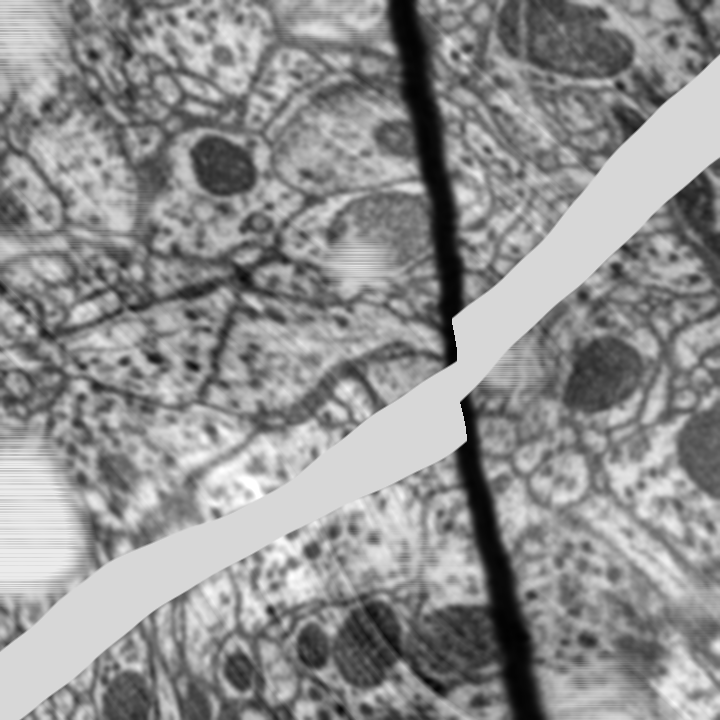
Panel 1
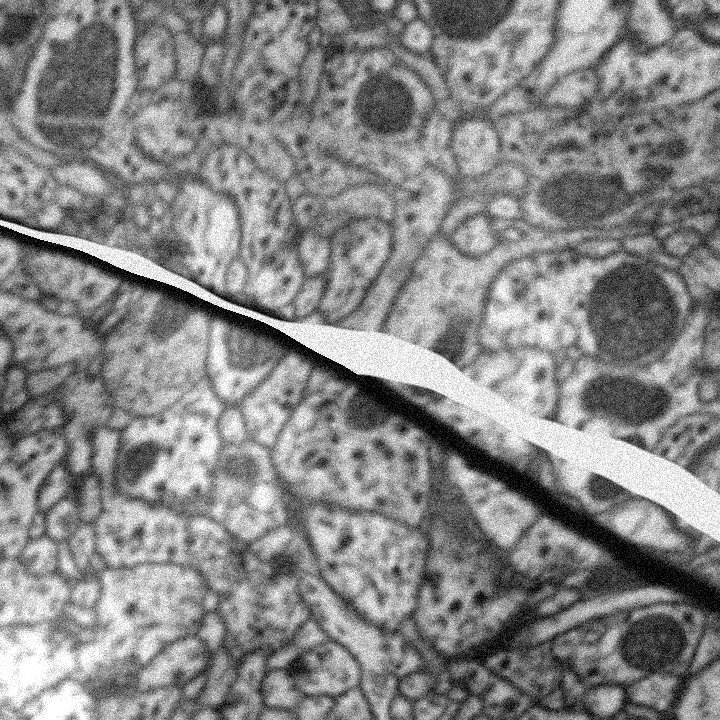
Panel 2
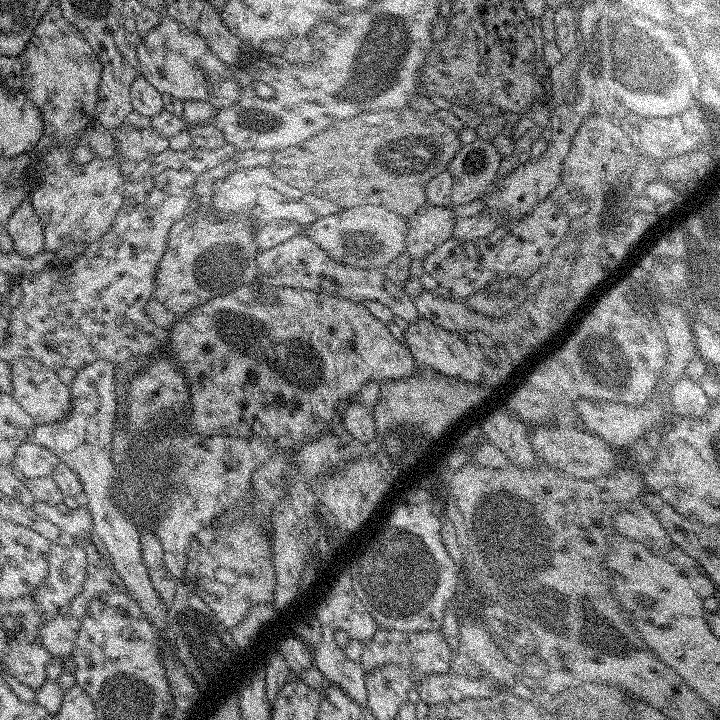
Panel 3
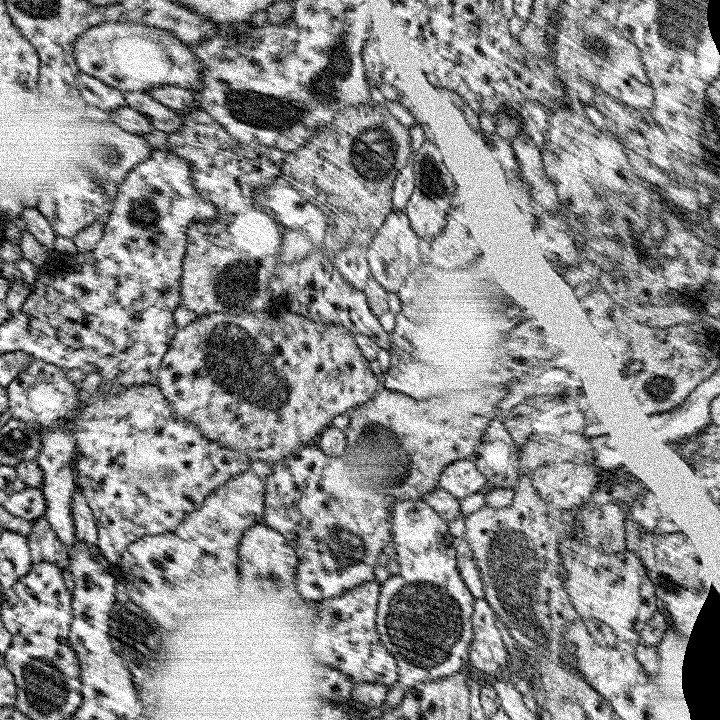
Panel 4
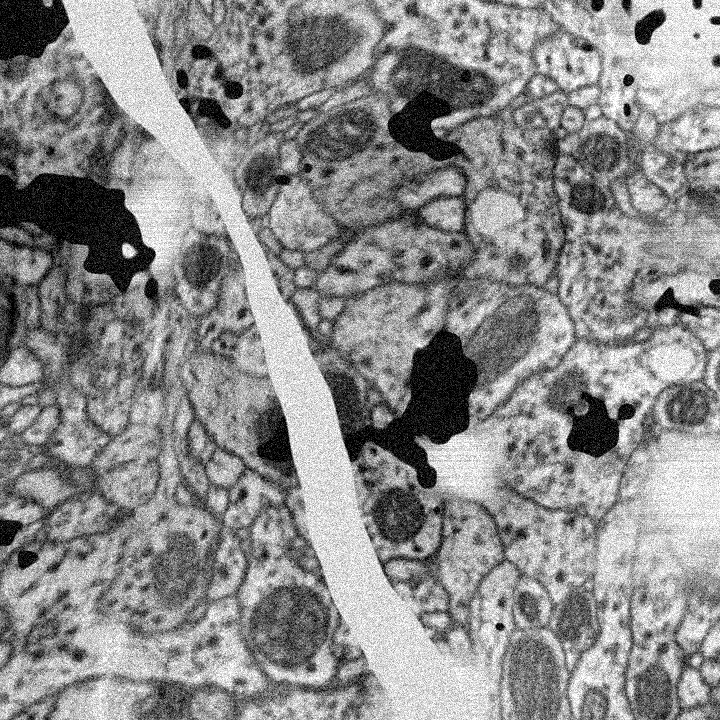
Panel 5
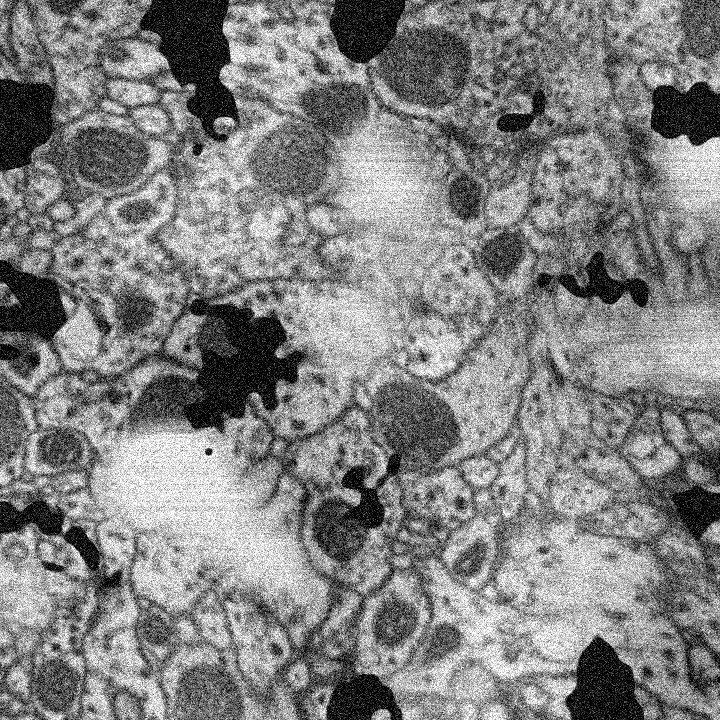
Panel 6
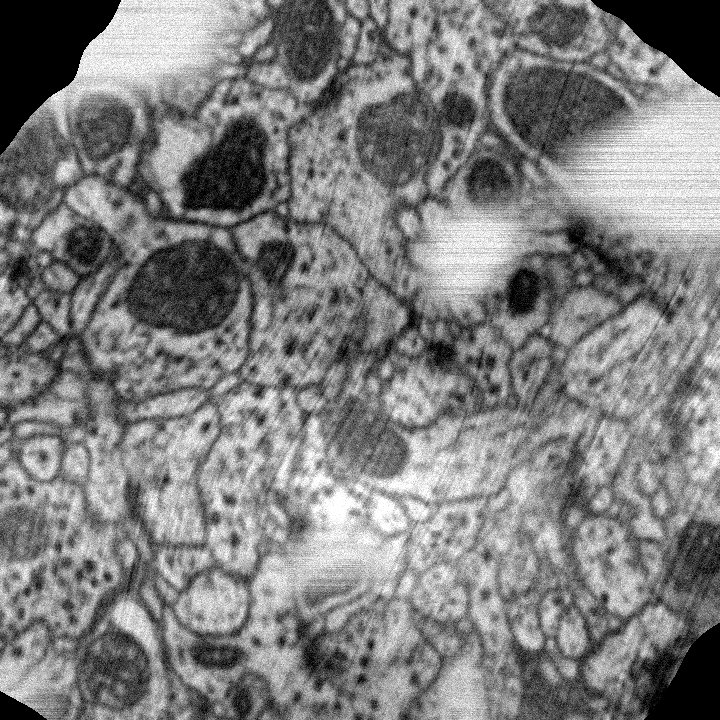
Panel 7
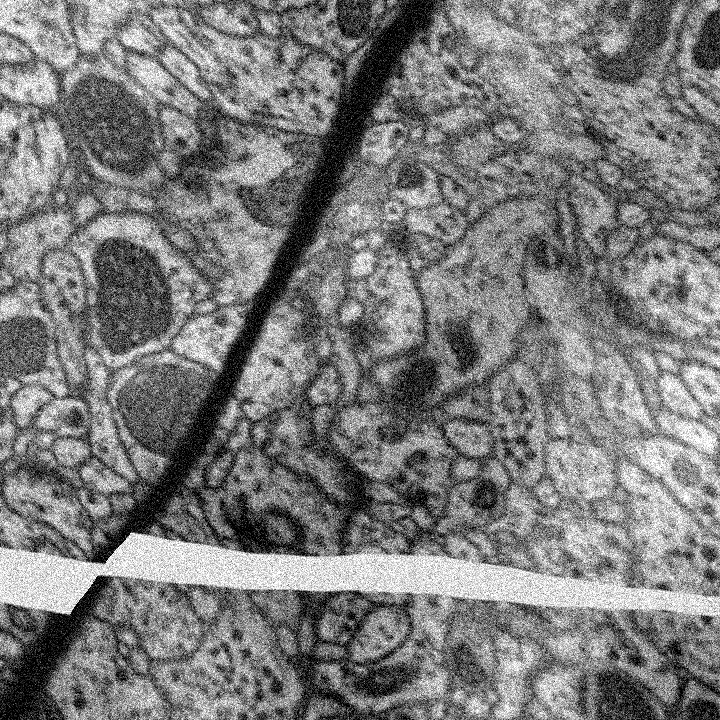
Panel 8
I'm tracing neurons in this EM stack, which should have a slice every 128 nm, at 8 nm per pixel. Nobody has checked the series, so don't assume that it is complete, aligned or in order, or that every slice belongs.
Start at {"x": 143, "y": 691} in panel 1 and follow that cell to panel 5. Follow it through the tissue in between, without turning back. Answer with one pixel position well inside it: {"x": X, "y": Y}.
{"x": 660, "y": 592}

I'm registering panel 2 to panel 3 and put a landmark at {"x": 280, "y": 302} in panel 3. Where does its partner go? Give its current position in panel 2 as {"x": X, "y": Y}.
{"x": 303, "y": 419}

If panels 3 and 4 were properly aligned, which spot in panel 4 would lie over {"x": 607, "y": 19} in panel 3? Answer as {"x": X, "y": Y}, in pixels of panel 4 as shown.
{"x": 572, "y": 8}

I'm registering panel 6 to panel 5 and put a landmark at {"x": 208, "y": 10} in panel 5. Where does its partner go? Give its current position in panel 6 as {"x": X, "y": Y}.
{"x": 543, "y": 18}

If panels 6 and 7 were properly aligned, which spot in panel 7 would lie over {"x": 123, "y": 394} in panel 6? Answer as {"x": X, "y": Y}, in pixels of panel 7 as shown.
{"x": 171, "y": 237}

